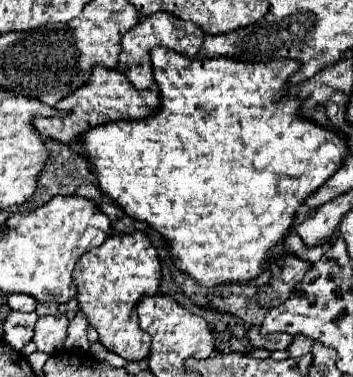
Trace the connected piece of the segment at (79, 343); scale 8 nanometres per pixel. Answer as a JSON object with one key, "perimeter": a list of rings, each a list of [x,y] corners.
{"perimeter":[[[77,311],[75,319],[69,323],[69,335],[65,339],[64,352],[71,352],[73,349],[80,349],[84,352],[89,351],[90,343],[87,339],[87,317]]]}

